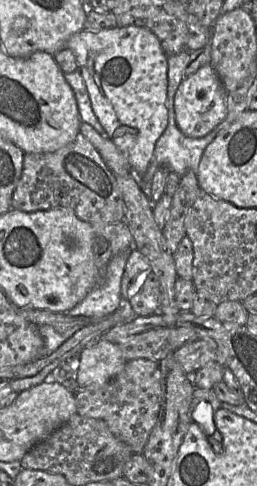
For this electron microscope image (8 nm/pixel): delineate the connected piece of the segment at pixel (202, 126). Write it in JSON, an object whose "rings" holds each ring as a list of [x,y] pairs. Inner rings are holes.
{"rings":[[[210,63],[185,77],[174,101],[175,121],[181,132],[191,138],[201,138],[215,129],[227,115],[226,90]]]}

